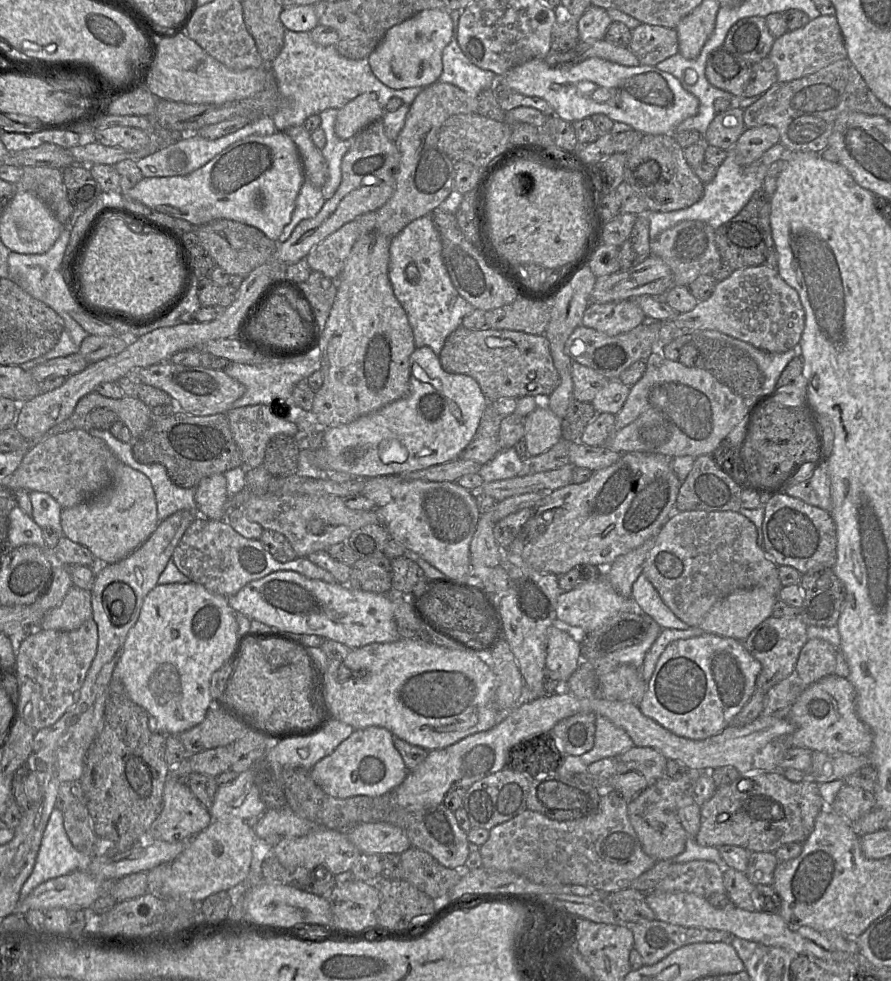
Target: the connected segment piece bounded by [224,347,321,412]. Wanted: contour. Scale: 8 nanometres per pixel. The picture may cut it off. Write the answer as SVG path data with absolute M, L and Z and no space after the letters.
M319 347L308 354L288 360L271 360L260 365L248 365L237 362L229 362L224 371L233 379L245 386L245 393L236 400L228 410L244 406L263 404L271 406L272 412L276 407L291 407L291 395L294 387L315 371L321 370L321 358Z

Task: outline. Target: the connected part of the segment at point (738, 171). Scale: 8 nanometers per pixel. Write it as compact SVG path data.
M730 148L727 150L725 160L717 168L715 178L711 182L704 184L704 193L698 202L688 208L671 212L646 211L644 215L649 220L650 243L660 233L683 221L697 220L705 222L716 230L718 227L735 217L747 204L752 195L756 191L761 190L762 187L770 202L776 189L777 176L768 178L766 184L763 186L768 168L769 166L766 166L761 161L761 158L750 165L739 165L734 158L733 148Z

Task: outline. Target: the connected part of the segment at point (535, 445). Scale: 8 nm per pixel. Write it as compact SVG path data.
M546 405L525 417L524 440L529 455L536 456L552 448L562 439L562 419Z

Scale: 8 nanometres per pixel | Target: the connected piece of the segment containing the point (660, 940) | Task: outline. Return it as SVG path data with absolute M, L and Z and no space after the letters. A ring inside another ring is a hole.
M658 919L630 924L634 947L643 958L644 965L654 965L673 951L693 943L728 942L734 936L721 931L684 927Z

